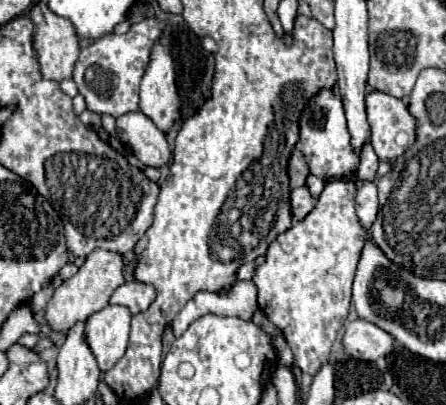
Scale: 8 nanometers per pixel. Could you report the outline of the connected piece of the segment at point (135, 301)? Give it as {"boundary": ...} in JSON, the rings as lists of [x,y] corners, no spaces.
{"boundary":[[[126,282],[120,288],[116,288],[116,292],[110,298],[110,304],[120,304],[120,306],[128,306],[132,314],[144,312],[156,298],[156,290],[150,284],[142,284],[142,282]]]}

